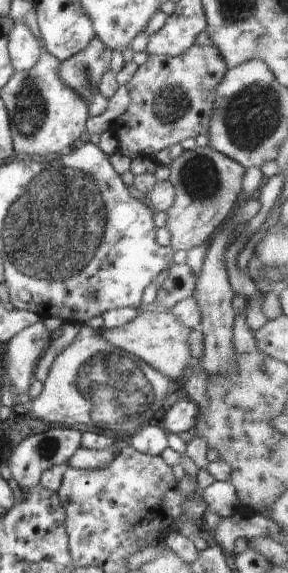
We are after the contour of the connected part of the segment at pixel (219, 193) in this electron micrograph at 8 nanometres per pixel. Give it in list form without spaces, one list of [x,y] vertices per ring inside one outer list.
[[[208,145],[183,150],[168,167],[168,180],[175,189],[174,203],[166,211],[166,227],[171,233],[170,246],[174,250],[188,252],[193,247],[205,244],[217,227],[231,217],[231,211],[242,191],[246,168]]]

